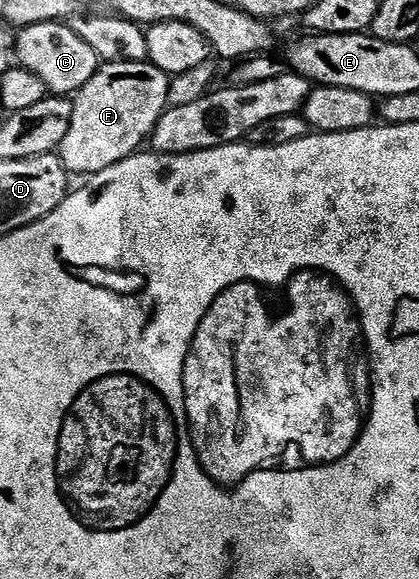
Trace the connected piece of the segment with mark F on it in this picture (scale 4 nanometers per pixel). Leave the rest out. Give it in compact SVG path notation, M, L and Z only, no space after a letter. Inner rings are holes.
M109 61L101 64L96 74L80 88L72 101L70 129L66 131L66 139L62 139L58 156L69 171L69 174L84 173L91 175L106 171L106 167L114 167L122 159L132 156L141 148L140 145L151 138L158 119L164 114L168 104L168 83L170 77L153 65L151 61Z

